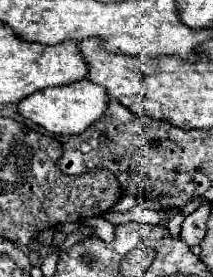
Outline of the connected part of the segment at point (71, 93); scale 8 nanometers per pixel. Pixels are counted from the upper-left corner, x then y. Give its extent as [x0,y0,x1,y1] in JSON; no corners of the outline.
[18,80,110,136]

